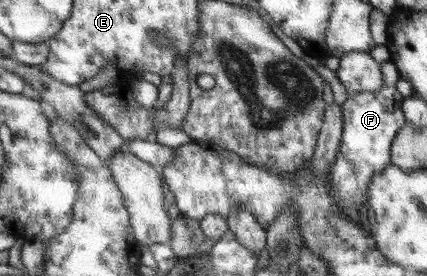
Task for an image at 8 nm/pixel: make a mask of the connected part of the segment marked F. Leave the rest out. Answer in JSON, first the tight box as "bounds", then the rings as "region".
{"bounds":[328,61,406,222],"region":[[[392,61],[382,64],[385,84],[379,92],[359,92],[348,96],[342,104],[343,133],[339,151],[328,173],[333,199],[341,206],[347,219],[359,222],[360,208],[368,198],[371,178],[391,165],[391,146],[394,136],[406,124],[402,104],[405,97],[399,93],[398,80],[402,76]]]}

